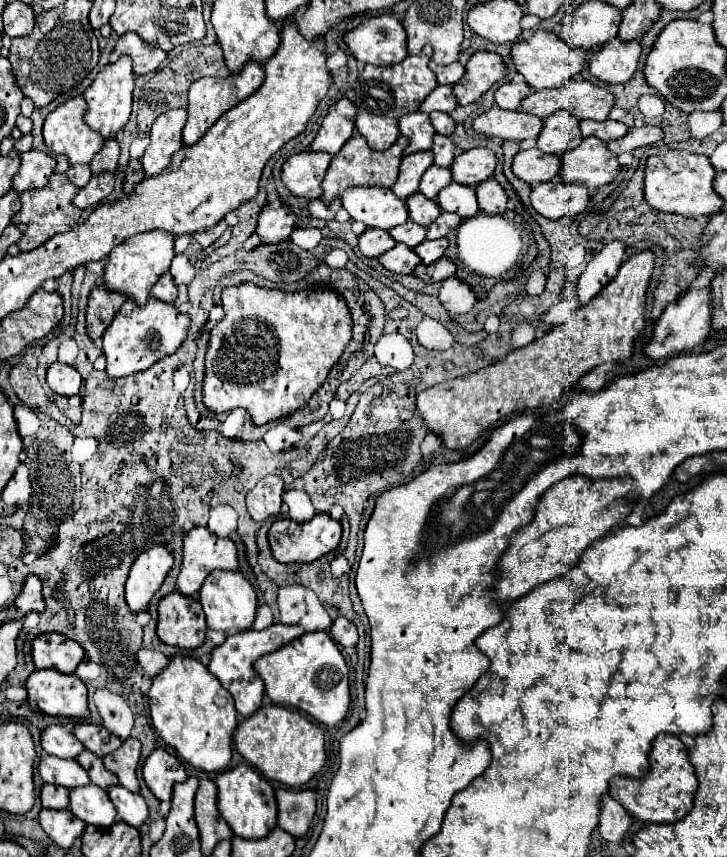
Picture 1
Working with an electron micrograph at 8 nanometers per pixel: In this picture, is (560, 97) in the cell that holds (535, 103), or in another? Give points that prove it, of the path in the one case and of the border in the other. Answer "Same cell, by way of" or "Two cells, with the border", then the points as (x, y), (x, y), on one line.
Same cell, by way of (539, 97)

